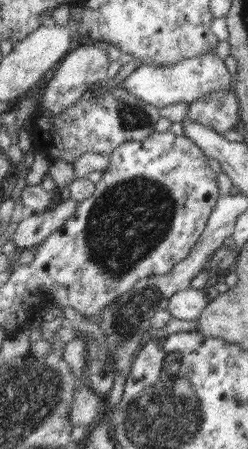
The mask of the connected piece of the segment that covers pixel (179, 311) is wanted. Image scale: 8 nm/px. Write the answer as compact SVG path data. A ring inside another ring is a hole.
M190 287L182 291L176 291L167 305L167 310L176 319L192 321L202 313L208 301L209 296L206 290L197 290Z

